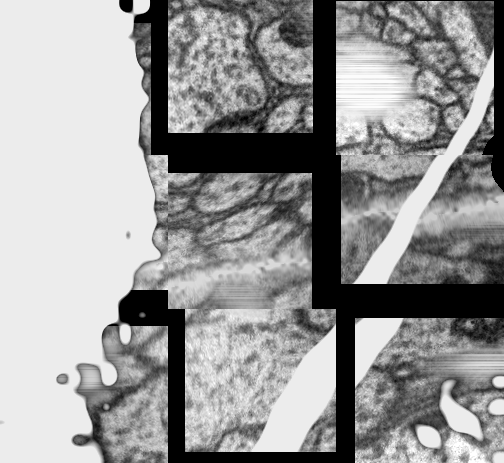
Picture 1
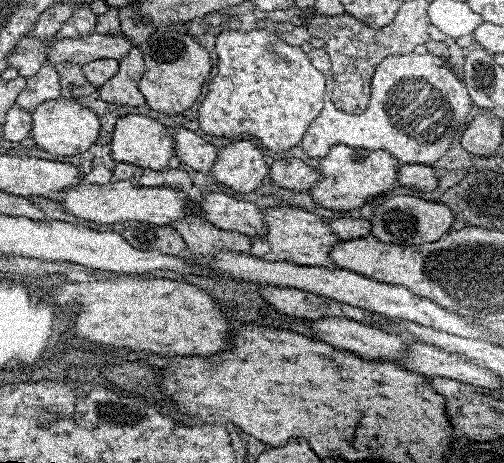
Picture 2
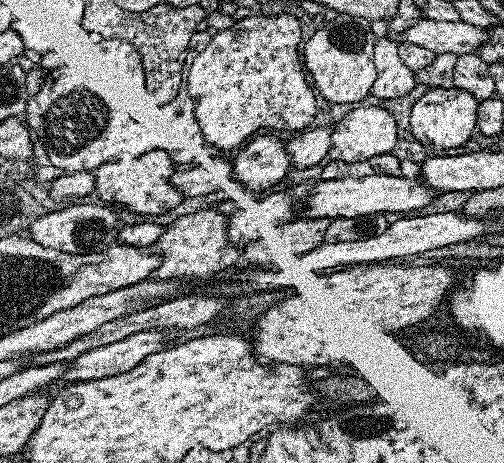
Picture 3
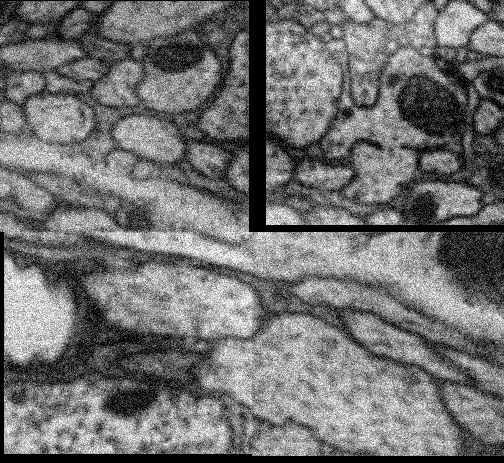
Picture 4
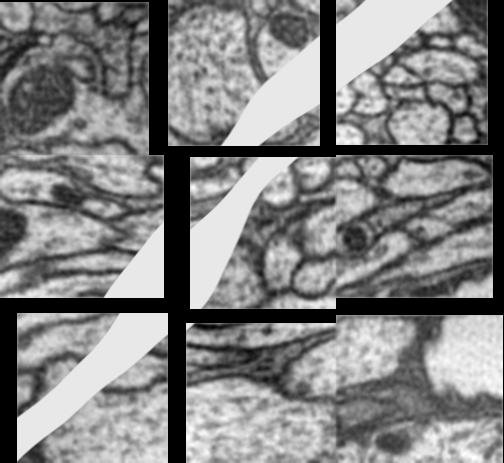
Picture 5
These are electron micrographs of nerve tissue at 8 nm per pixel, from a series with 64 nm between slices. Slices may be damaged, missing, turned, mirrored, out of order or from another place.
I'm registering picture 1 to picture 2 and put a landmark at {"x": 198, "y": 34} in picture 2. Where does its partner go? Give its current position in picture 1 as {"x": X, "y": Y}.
{"x": 266, "y": 16}

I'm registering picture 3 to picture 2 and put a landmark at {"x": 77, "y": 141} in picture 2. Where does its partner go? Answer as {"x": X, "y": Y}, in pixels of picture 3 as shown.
{"x": 433, "y": 133}

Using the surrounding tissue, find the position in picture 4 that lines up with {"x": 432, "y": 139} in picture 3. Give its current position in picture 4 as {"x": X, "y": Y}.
{"x": 69, "y": 134}

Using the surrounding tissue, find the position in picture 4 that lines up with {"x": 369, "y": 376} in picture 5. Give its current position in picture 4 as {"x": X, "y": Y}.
{"x": 172, "y": 330}

